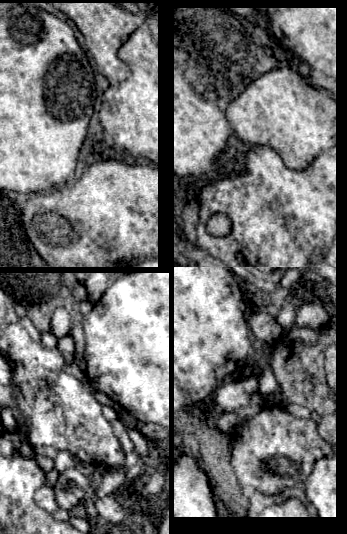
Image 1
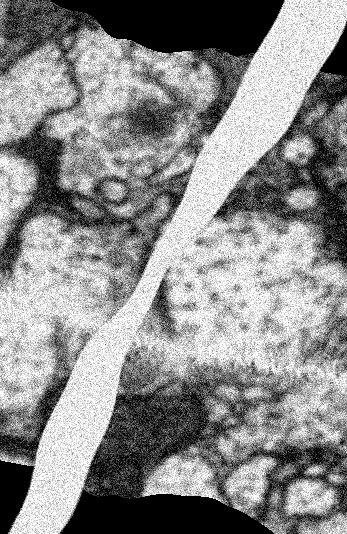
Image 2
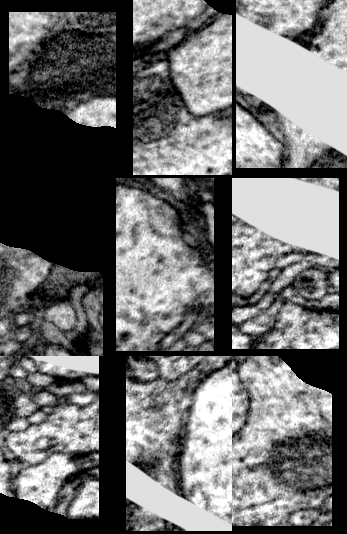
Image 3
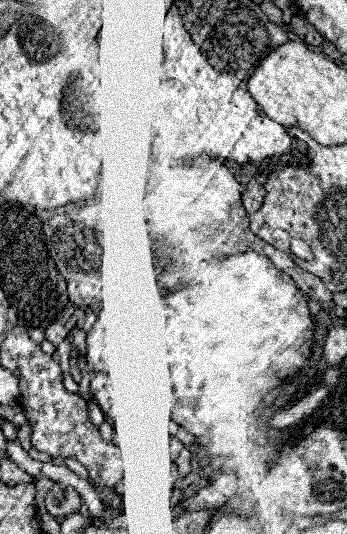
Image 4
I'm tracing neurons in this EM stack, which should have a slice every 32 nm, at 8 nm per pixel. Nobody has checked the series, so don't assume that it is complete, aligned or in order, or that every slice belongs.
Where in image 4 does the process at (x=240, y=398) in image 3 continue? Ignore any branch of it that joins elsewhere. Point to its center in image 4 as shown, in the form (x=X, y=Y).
(x=300, y=87)

